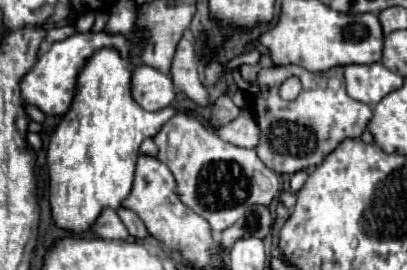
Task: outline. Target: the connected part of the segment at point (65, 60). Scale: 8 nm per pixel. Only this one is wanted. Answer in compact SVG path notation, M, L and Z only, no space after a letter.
M88 32L88 34L72 34L66 40L54 42L52 48L44 54L38 56L38 62L34 64L34 68L22 78L20 88L22 88L22 98L26 104L38 106L44 114L50 116L62 116L68 112L68 108L72 106L72 100L76 96L76 84L78 84L78 74L82 70L82 66L88 62L88 58L102 50L102 48L114 48L118 50L122 56L130 56L130 40L128 36L122 34L108 34L108 32Z

